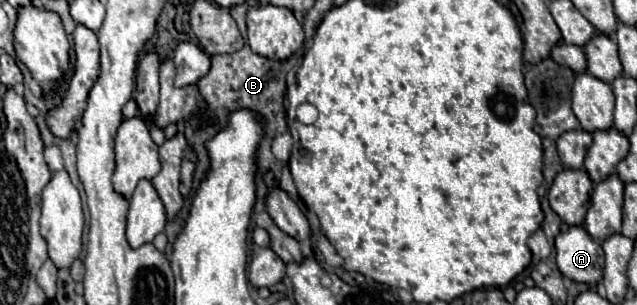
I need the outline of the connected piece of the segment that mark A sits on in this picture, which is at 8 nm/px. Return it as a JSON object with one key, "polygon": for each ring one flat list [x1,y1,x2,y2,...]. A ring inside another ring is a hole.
{"polygon":[[568,226,556,236,556,264,564,276,576,282,588,282,596,284,602,278,602,268,604,268,604,252,600,242,592,240,592,236,582,228,582,226]]}

